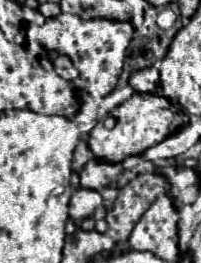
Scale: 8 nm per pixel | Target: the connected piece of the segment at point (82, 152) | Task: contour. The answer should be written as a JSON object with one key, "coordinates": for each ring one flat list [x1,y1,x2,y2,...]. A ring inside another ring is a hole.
{"coordinates":[[81,141,79,145,77,145,77,149,75,149,75,159,73,159,73,167,77,169,77,171,81,171,83,169,83,165,89,161,93,157,93,151,91,151,91,147,87,145,87,141]]}

